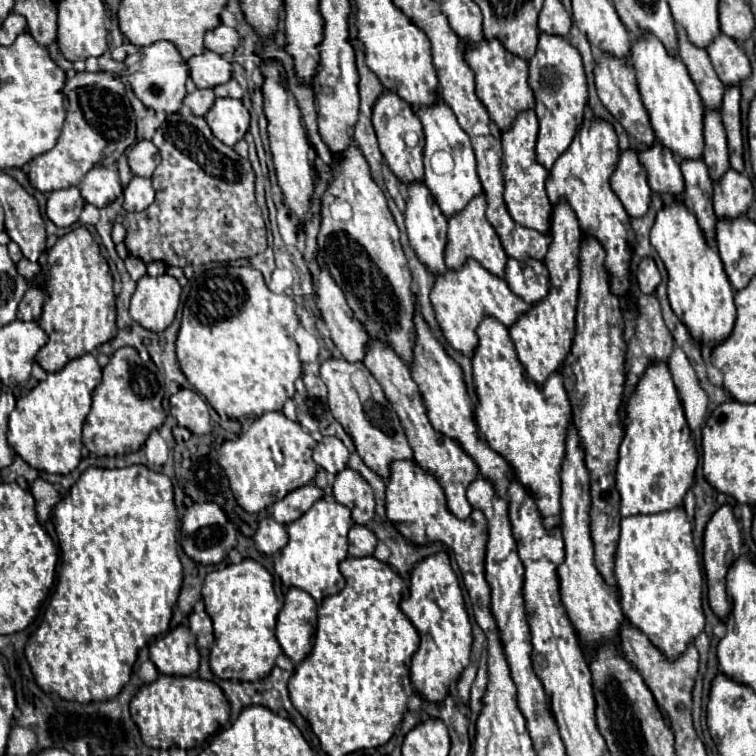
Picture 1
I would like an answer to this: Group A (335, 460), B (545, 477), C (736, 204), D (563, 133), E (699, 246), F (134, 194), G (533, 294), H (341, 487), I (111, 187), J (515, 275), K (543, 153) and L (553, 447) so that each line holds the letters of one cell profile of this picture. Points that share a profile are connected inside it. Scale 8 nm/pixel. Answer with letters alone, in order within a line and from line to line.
A
B L
C
D K
E
F
G J
H
I

